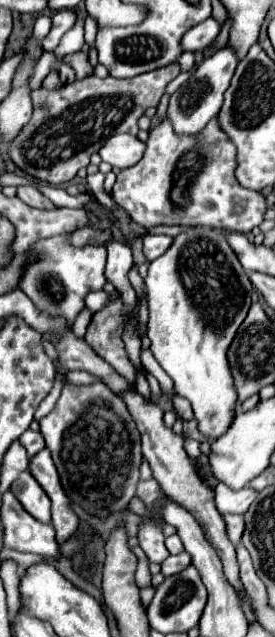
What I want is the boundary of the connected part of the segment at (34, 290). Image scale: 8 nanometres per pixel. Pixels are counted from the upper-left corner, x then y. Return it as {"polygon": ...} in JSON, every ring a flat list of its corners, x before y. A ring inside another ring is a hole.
{"polygon":[[70,234,48,238,36,244,32,252,38,252,40,264,34,264,24,272,24,280,20,282,20,288,44,308,44,312,52,312,64,316,70,324,78,316,78,312,84,308,84,296,88,292,102,290,106,284,104,280,104,264,106,264,106,248,72,248,70,246]]}

